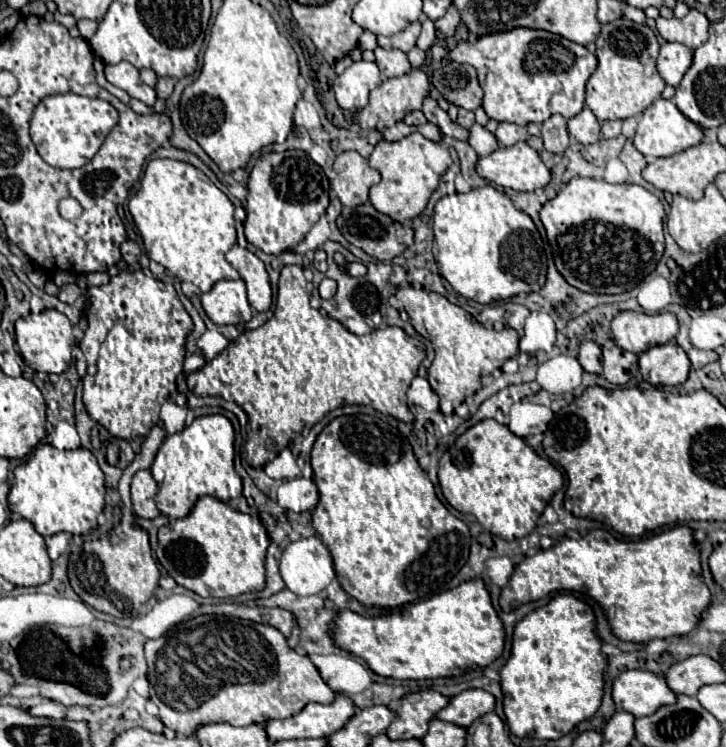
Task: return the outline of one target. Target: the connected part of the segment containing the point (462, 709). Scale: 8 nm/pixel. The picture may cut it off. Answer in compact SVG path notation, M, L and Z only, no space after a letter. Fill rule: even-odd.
M466 690L452 698L452 702L440 710L436 716L446 722L454 722L458 726L468 728L480 716L492 712L496 708L496 698L486 690Z

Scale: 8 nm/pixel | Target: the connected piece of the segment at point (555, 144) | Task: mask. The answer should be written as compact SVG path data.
M560 114L550 116L542 124L542 140L544 140L544 148L550 154L564 154L564 150L570 146L568 126L566 126L566 120Z

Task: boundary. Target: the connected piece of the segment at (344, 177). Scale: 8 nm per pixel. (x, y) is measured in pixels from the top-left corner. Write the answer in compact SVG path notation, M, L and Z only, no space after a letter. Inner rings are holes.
M358 152L338 154L334 170L338 176L332 182L332 188L344 206L364 204L370 186L380 182L380 172L376 172Z

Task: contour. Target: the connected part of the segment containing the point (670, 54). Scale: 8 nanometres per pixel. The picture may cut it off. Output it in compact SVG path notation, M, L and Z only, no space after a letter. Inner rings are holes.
M664 42L660 46L660 56L658 56L658 72L662 80L668 86L678 86L682 76L692 64L692 50L686 48L684 44L676 42Z

